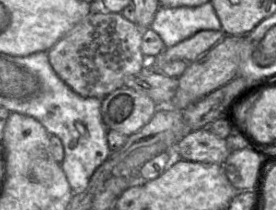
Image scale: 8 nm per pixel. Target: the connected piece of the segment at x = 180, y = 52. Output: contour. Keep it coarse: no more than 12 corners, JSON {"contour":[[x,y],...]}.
{"contour":[[202,30],[145,57],[145,69],[159,70],[173,60],[192,62],[225,36],[222,30]]}

